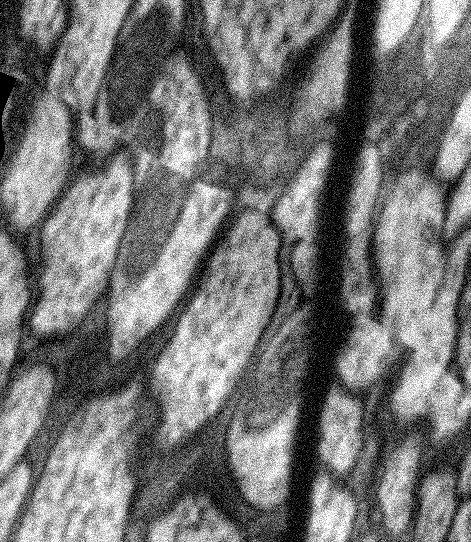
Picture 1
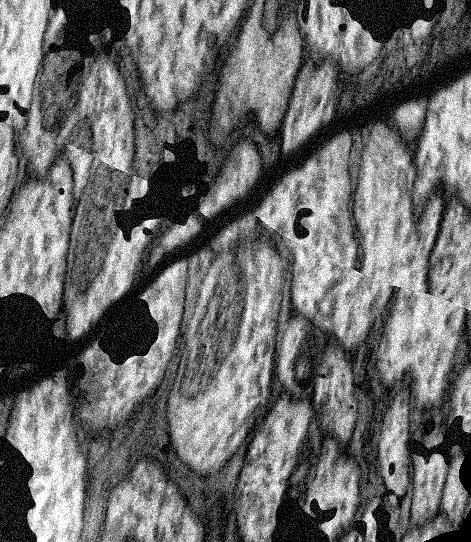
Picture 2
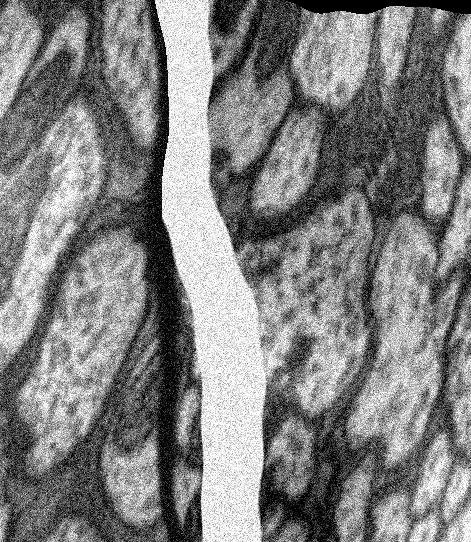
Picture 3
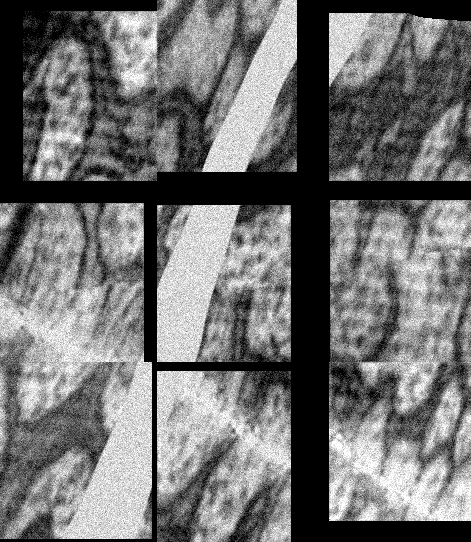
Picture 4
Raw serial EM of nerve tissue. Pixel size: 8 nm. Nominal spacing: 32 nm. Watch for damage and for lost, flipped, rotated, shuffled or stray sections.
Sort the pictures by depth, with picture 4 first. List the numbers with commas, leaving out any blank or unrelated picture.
4, 2, 3, 1

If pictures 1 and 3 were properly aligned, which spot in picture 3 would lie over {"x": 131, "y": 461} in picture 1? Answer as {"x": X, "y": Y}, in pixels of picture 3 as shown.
{"x": 7, "y": 486}

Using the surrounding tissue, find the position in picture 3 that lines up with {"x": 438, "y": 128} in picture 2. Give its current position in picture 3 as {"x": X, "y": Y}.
{"x": 466, "y": 221}

